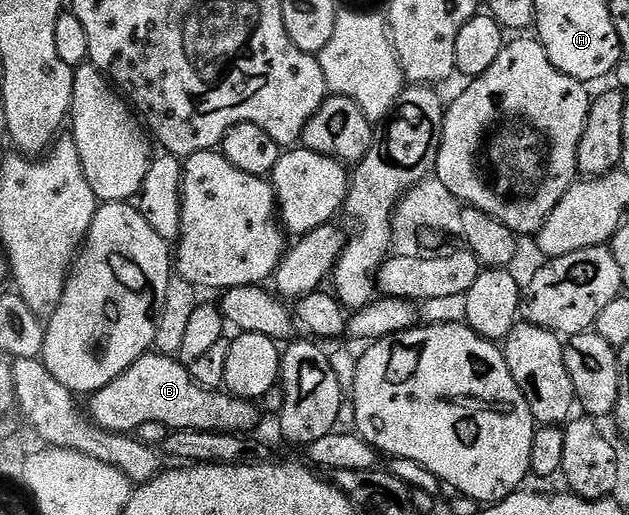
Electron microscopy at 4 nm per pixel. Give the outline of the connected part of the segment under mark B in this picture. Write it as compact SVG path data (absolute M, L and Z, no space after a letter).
M155 350L138 358L138 362L134 362L134 366L130 366L121 376L114 378L110 386L91 393L90 400L92 400L92 412L90 411L92 423L105 428L107 432L121 434L135 433L136 428L143 426L145 422L162 422L162 426L175 431L248 434L253 431L251 428L262 420L262 413L253 401L239 400L237 396L229 396L224 390L211 392L198 386L191 371L181 364L176 356L161 356Z

